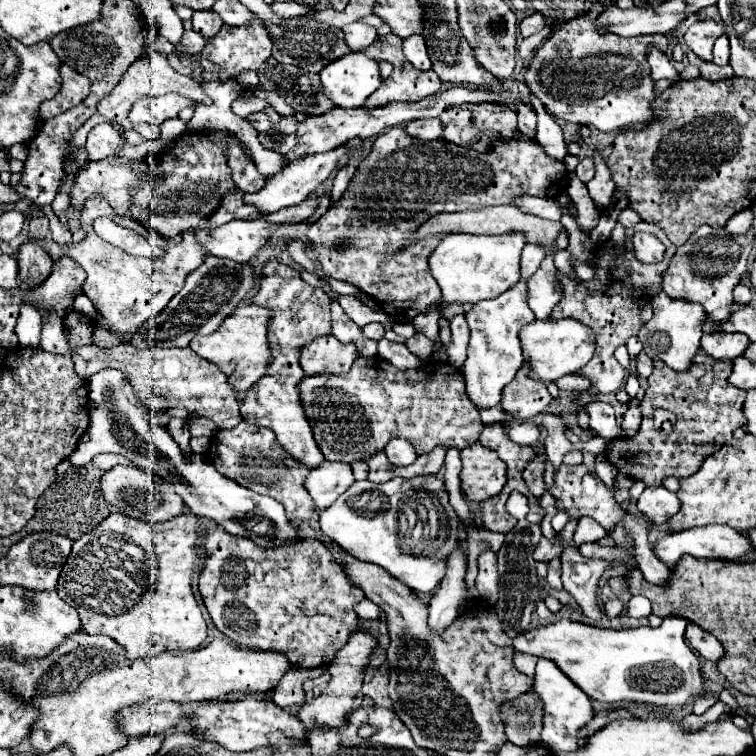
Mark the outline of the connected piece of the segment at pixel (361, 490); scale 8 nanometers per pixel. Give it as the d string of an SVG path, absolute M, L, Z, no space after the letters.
M438 474L392 478L382 484L354 482L330 508L320 512L320 528L342 550L382 566L416 592L432 592L442 582L450 548L460 544L460 518Z

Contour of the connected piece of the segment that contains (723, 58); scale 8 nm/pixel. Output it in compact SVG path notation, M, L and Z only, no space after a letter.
M722 34L714 44L714 62L722 66L728 64L728 58L730 58L730 44L728 44L728 36Z

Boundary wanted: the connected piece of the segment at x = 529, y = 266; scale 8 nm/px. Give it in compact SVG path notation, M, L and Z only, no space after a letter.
M526 244L522 250L520 280L498 298L482 300L474 304L470 312L466 312L466 320L470 326L470 344L468 344L468 358L462 370L466 380L466 394L478 408L496 406L500 402L502 388L516 376L518 368L524 362L524 356L520 350L520 328L536 320L532 316L532 310L528 310L528 304L524 302L524 298L528 296L526 280L538 270L542 260L544 260L544 250L540 246Z

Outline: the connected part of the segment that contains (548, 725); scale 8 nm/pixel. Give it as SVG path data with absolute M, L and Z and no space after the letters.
M538 660L534 690L544 704L544 730L542 744L552 752L576 752L578 750L578 732L594 718L592 700L550 660Z

